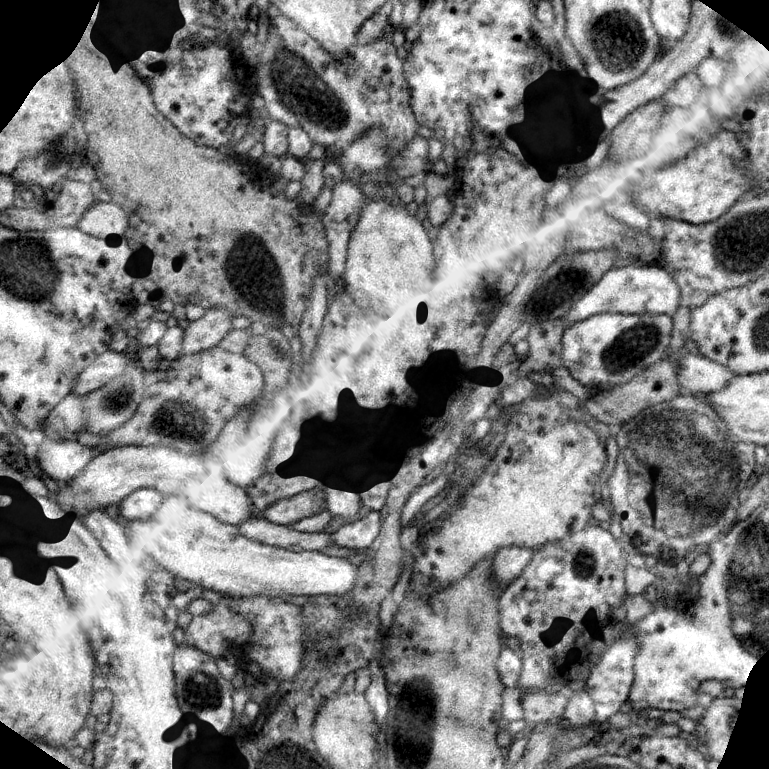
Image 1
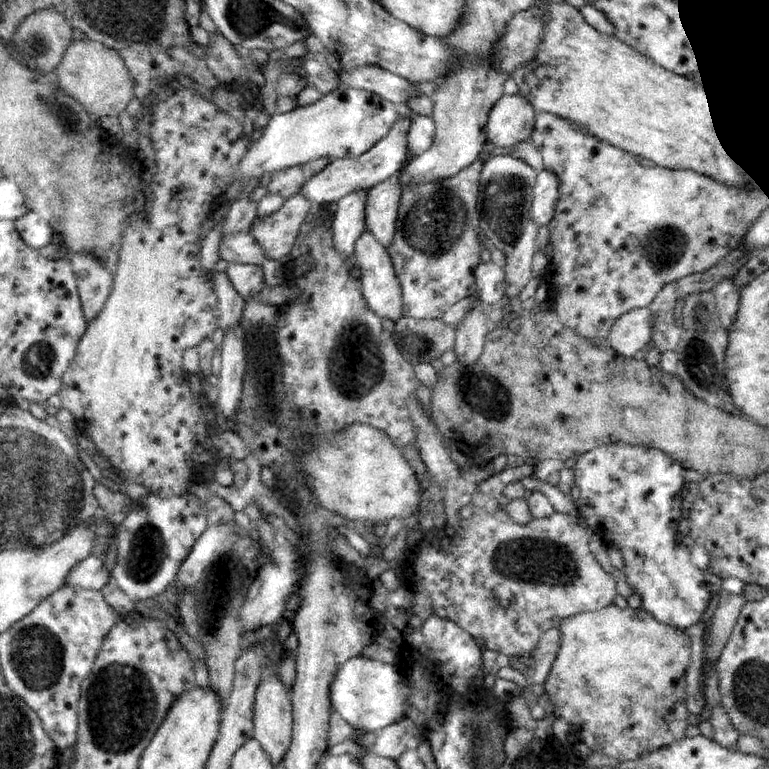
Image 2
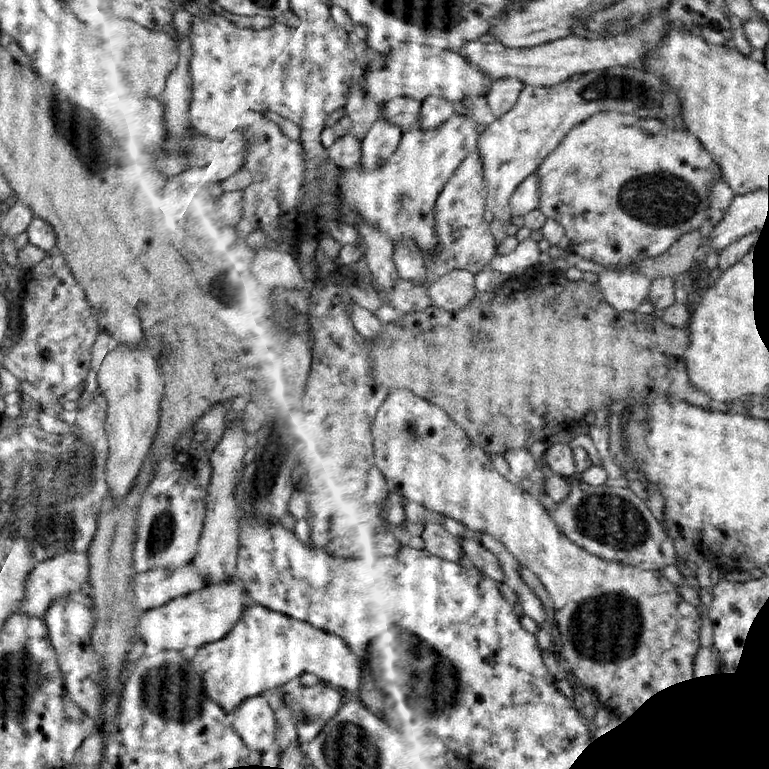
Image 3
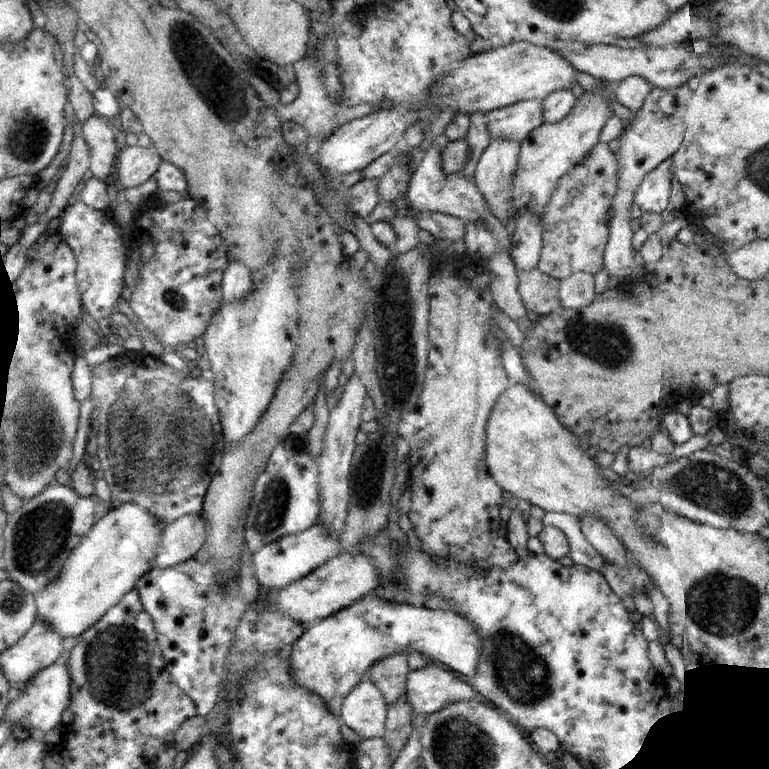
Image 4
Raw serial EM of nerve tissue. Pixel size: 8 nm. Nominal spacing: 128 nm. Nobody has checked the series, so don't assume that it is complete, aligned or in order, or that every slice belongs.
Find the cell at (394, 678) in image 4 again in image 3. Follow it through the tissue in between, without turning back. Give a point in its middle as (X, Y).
(285, 728)

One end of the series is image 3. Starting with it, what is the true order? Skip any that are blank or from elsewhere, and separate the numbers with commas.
3, 4, 1, 2

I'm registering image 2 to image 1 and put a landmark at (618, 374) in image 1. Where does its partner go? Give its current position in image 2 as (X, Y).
(132, 526)

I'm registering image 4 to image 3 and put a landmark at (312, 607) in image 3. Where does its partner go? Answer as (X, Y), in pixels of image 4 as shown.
(418, 588)

